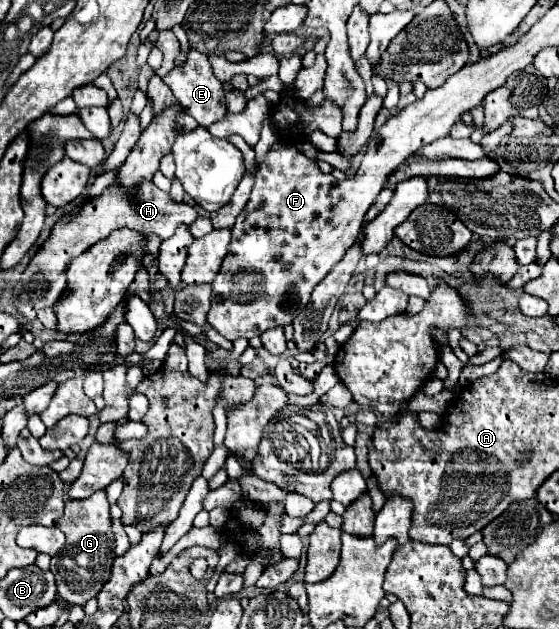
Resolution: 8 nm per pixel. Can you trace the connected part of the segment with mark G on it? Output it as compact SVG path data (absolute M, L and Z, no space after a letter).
M100 489L90 499L74 501L68 499L62 517L56 521L56 527L66 535L64 551L52 557L50 571L56 577L58 595L72 605L84 605L92 597L96 597L102 585L110 579L114 553L114 535L112 535L112 519L110 519L110 503L106 491Z

